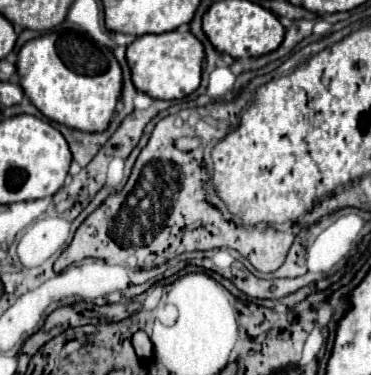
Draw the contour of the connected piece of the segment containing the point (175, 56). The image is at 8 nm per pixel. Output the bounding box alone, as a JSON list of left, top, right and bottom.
[125,32,205,100]

